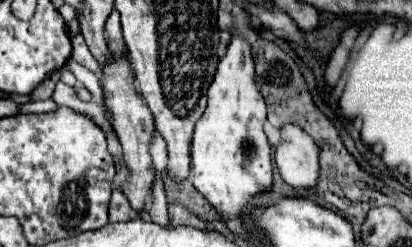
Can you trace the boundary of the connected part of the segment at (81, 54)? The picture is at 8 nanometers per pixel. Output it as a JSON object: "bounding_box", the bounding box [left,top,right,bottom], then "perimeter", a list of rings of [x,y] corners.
{"bounding_box":[72,34,98,72],"perimeter":[[[76,34],[74,38],[72,38],[72,58],[76,60],[76,62],[80,62],[82,66],[86,66],[88,70],[92,70],[92,72],[98,72],[98,62],[94,60],[94,56],[90,54],[90,50],[86,48],[86,42],[84,42],[84,38],[82,38],[82,34]]]}

